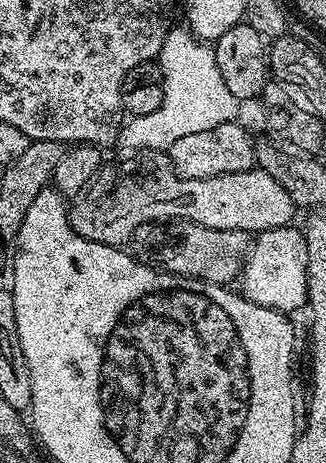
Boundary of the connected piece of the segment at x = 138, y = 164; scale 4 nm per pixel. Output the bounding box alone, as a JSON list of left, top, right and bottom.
[68,150,294,248]

